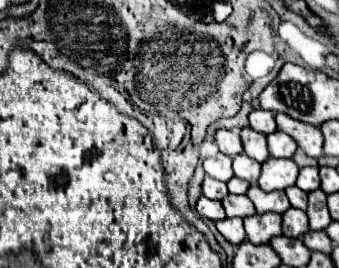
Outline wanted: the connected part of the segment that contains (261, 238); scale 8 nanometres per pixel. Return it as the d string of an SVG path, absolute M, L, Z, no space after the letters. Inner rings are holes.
M257 213L243 219L247 239L255 245L269 243L271 237L281 233L281 215L275 213Z

